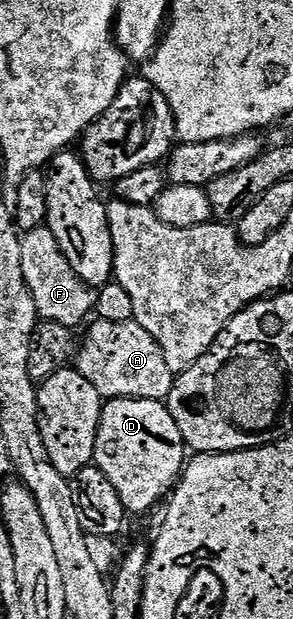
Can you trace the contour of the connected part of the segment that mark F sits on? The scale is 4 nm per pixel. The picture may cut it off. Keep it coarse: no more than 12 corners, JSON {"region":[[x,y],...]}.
{"region":[[21,236],[22,275],[37,318],[69,327],[93,316],[94,293],[58,239]]}

